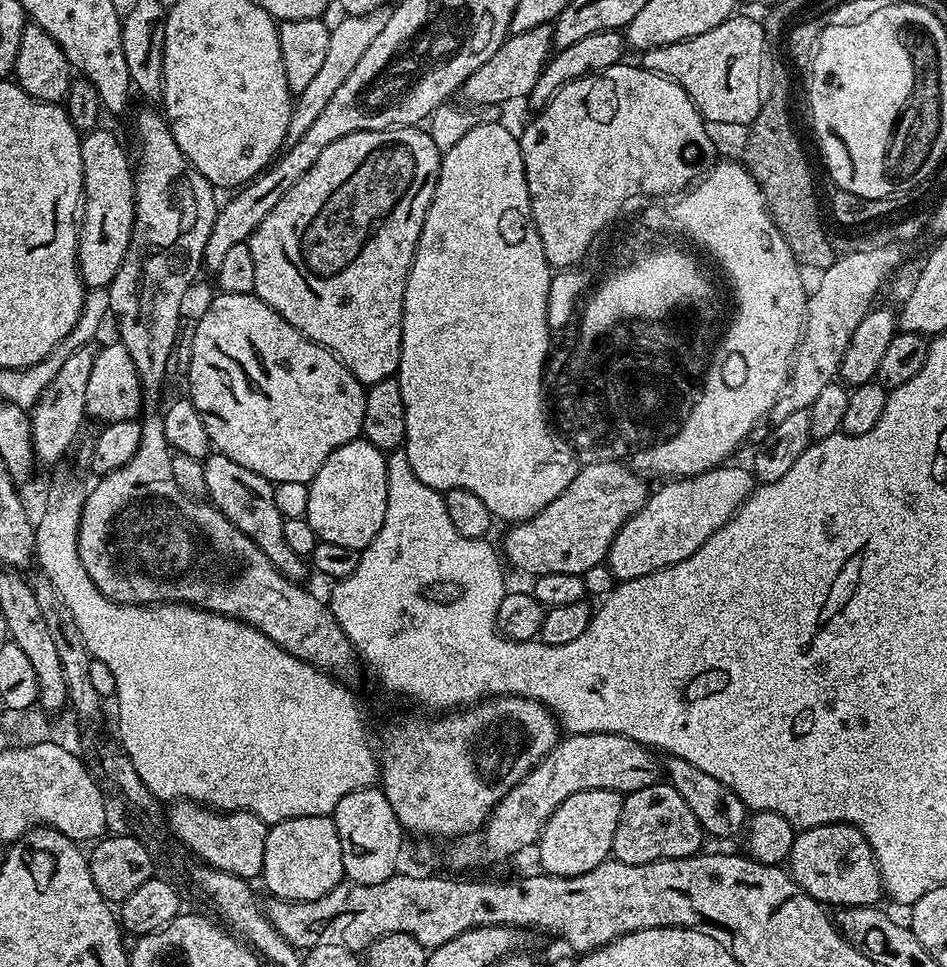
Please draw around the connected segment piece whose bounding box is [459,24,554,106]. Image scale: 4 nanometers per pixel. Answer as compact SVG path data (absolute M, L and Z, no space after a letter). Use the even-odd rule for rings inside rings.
M552 24L534 26L534 30L525 30L523 34L511 34L507 40L490 54L490 59L482 62L459 91L464 96L463 103L468 106L497 105L505 106L511 100L523 101L534 90L534 82L548 64L548 57L553 55Z

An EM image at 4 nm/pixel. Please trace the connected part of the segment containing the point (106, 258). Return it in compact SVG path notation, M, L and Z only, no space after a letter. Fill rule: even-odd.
M97 126L91 132L83 133L80 149L82 150L82 174L84 175L84 194L82 197L82 223L78 228L76 245L76 262L80 265L80 277L84 280L85 289L107 289L112 283L114 274L122 266L132 241L134 214L136 213L136 177L130 152L120 145L120 140L104 126Z

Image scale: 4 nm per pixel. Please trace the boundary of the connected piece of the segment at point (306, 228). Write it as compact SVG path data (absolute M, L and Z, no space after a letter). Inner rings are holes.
M420 126L411 128L387 128L386 130L370 130L369 132L355 132L338 138L338 142L330 142L326 150L322 150L318 162L290 186L290 194L262 218L262 222L252 231L246 243L250 246L250 254L254 257L254 295L262 302L266 302L294 330L298 330L308 340L320 344L326 351L337 356L358 378L358 382L365 386L377 384L383 380L391 380L400 370L400 351L402 350L402 318L404 317L404 295L406 294L406 282L408 271L412 265L412 259L418 246L418 238L422 234L422 226L426 214L430 210L430 202L434 198L434 190L440 173L440 157L442 152L434 144L434 138L428 130Z

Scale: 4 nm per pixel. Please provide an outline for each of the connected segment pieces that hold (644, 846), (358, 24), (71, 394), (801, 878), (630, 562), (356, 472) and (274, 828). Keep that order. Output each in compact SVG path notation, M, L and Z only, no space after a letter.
M661 782L624 796L622 818L618 818L618 830L614 830L612 856L627 864L686 858L697 855L705 847L704 840L705 830L685 799L670 783Z
M387 7L376 8L365 16L345 15L340 18L344 20L338 21L336 25L334 23L331 25L330 43L326 49L324 63L319 68L317 76L306 85L306 90L302 90L295 97L290 114L290 126L286 130L284 139L285 145L298 142L302 138L302 134L306 134L306 130L310 130L310 126L316 121L318 114L322 114L322 110L326 110L330 98L334 98L334 93L342 87L342 82L346 82L346 78L350 78L350 73L354 71L354 66L358 66L362 54L366 54L370 42L374 42L374 38L378 38L378 34L382 34L382 26L386 26L388 13Z
M89 343L74 350L58 369L54 380L43 390L40 400L31 409L32 445L37 461L41 465L56 464L68 452L68 447L76 440L84 420L86 410L86 386L90 382L90 370L94 370L94 358L98 351L95 343Z
M819 824L797 831L786 868L795 884L822 905L836 904L840 908L848 908L870 907L881 903L879 900L880 896L882 900L884 883L880 877L878 862L874 858L870 842L866 842L866 838L853 824Z
M728 462L697 476L672 478L661 483L664 485L649 495L648 503L622 525L610 546L606 563L617 581L642 578L666 566L674 566L690 558L706 538L722 530L758 487L751 467L744 465L743 468L736 463Z
M357 438L338 446L322 470L308 485L310 502L306 519L314 526L317 537L338 546L363 550L382 530L388 501L388 462L385 453L370 441Z
M295 816L289 820L283 820L269 827L266 834L266 850L265 864L262 875L262 882L272 891L271 895L277 900L313 900L314 898L322 898L326 894L330 894L330 890L334 890L334 886L338 886L345 879L344 867L342 866L342 842L338 842L338 830L331 816Z

